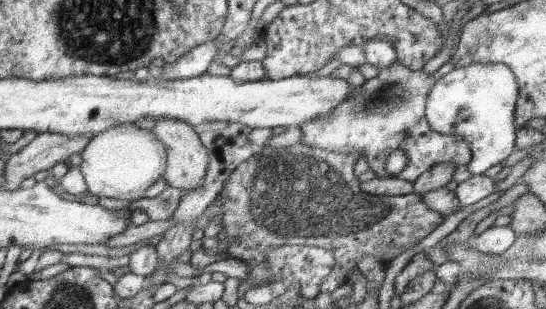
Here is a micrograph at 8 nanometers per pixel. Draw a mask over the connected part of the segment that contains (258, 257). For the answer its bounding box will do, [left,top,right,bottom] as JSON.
[190,143,446,293]

